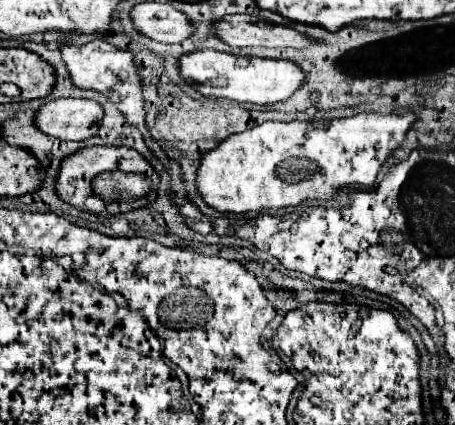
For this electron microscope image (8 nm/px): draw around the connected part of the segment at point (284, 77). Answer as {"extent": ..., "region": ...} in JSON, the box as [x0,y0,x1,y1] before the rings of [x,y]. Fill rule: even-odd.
{"extent":[181,50,305,104],"region":[[[195,50],[181,58],[181,76],[187,82],[193,82],[195,90],[205,96],[229,98],[235,102],[253,102],[253,104],[277,104],[297,92],[305,84],[305,72],[285,58],[259,58],[259,56],[235,56],[217,50]]]}

